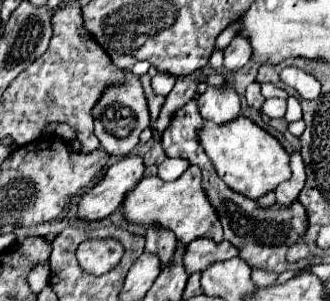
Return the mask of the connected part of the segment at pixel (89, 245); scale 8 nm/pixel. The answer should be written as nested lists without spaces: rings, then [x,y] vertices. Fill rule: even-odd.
[[[116,238],[86,240],[78,246],[78,262],[86,272],[100,276],[110,272],[120,262],[122,252],[124,246]]]

